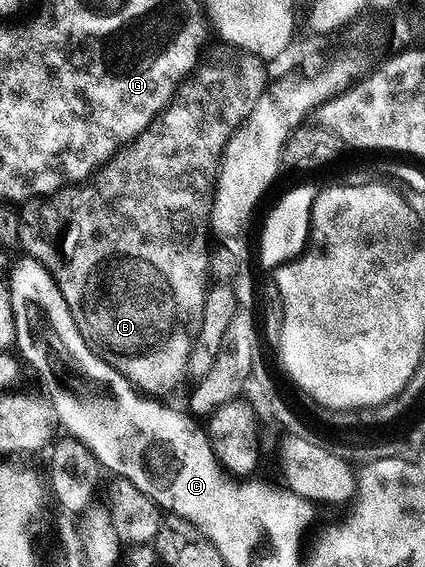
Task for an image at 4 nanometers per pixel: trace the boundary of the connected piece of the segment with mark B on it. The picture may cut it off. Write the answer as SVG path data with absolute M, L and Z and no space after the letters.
M225 51L229 53L221 53L218 57L213 57L208 61L208 59L202 60L198 64L197 68L185 78L177 87L177 92L174 93L173 98L169 100L168 105L161 110L160 114L155 118L155 120L146 127L142 133L140 133L134 141L129 142L125 148L121 149L114 155L114 157L109 158L88 181L84 183L78 183L75 185L67 185L64 189L59 189L55 193L48 194L44 199L33 199L24 206L25 210L20 210L19 220L21 226L19 227L19 239L21 240L20 248L24 250L26 254L34 257L39 263L47 269L47 271L54 277L55 283L58 284L59 291L62 292L63 299L67 301L67 307L70 308L71 316L75 321L75 326L79 329L79 334L87 343L88 352L94 353L99 356L102 360L108 362L113 368L117 369L122 373L129 381L137 378L137 382L141 381L140 385L136 388L139 390L143 385L149 385L150 389L165 389L165 385L169 385L169 381L173 381L173 377L177 377L177 369L173 369L173 365L177 365L177 361L181 361L181 357L185 356L185 345L193 345L193 339L197 335L197 326L200 325L203 319L203 307L205 306L205 295L207 292L207 286L210 284L208 276L211 275L211 248L209 249L209 231L211 232L211 198L214 194L215 183L213 180L217 177L217 168L222 168L223 158L226 156L229 140L238 128L243 126L251 115L252 108L259 103L261 96L267 93L267 80L265 81L265 69L267 69L266 62L262 61L259 57L254 57L252 53L247 53L244 51Z

